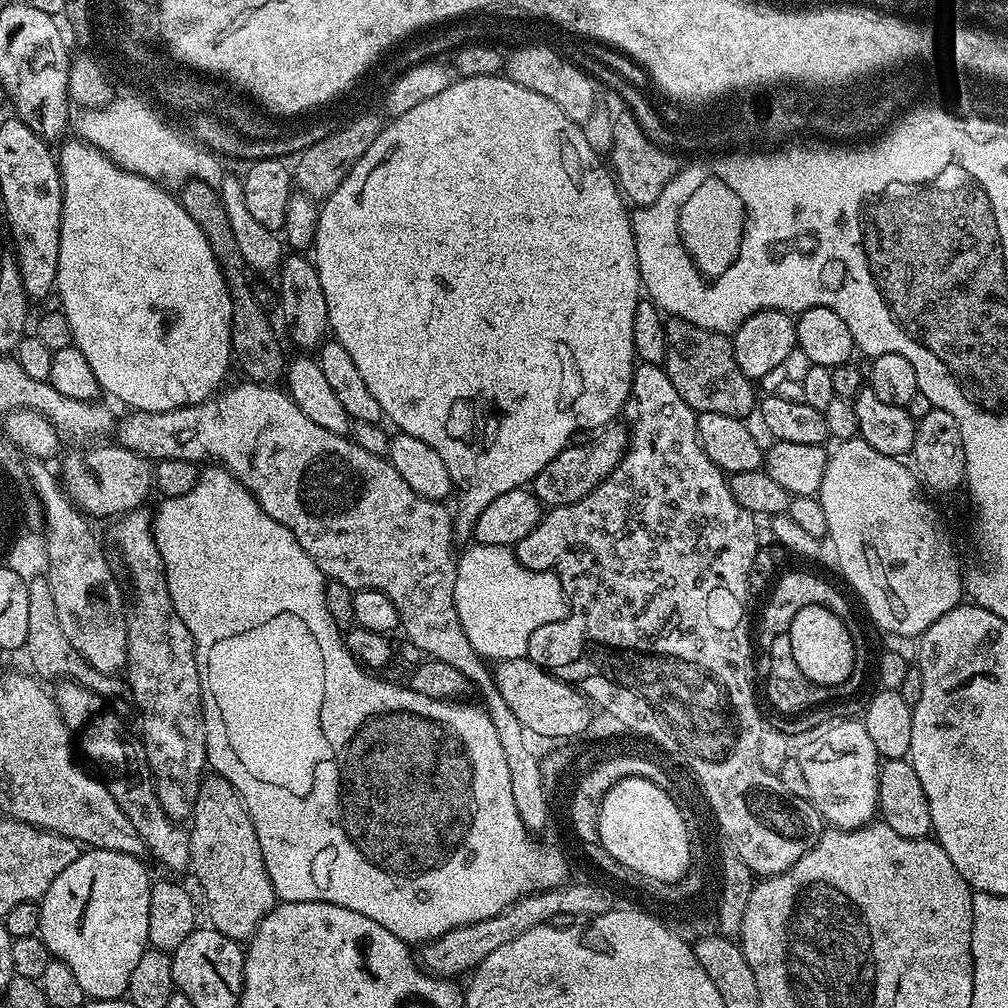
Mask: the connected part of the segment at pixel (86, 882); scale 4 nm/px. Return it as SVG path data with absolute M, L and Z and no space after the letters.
M88 848L81 851L80 857L54 882L50 882L50 890L39 901L41 940L55 959L66 962L82 985L85 997L94 1000L119 1000L128 991L130 974L134 974L134 966L138 966L138 958L149 947L148 931L150 930L150 890L153 877L148 877L145 861L138 856L122 854L114 850Z

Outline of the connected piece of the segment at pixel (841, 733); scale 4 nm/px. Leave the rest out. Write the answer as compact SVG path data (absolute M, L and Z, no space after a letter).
M841 718L827 725L823 730L817 731L804 742L804 749L798 753L798 759L802 766L802 775L806 777L807 797L812 801L812 805L815 806L821 817L833 828L861 828L864 824L873 823L877 819L880 807L878 774L882 757L874 746L874 742L870 742L870 734L866 734L864 723L859 719Z

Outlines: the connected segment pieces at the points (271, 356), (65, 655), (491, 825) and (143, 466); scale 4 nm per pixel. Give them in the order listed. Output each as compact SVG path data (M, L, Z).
M190 180L179 189L178 199L180 205L198 222L202 234L210 242L210 250L214 250L214 258L218 258L220 269L224 272L226 286L230 290L230 302L232 303L232 355L235 363L245 372L247 379L254 384L275 385L276 379L283 377L286 372L286 359L284 360L284 348L268 321L269 313L255 300L253 285L248 285L249 273L238 250L237 239L231 230L230 220L226 216L219 191L213 185L201 180Z
M41 578L27 581L28 601L30 602L30 618L26 621L26 642L24 648L28 652L28 660L32 663L31 671L35 673L41 681L59 682L62 680L73 680L82 686L86 686L91 692L98 692L101 696L111 697L111 692L116 692L122 688L115 675L102 673L95 669L82 656L82 654L72 648L70 641L66 638L65 631L58 618L57 607L54 606L53 591L50 590L47 579Z
M223 466L205 467L190 494L182 494L182 498L173 500L165 499L163 503L160 509L155 509L152 533L158 554L162 554L164 567L168 569L168 589L174 610L178 610L182 622L186 622L186 630L190 630L194 638L210 768L240 792L254 822L258 846L262 846L262 858L277 901L326 902L346 906L346 910L374 918L378 926L386 926L390 934L402 938L405 944L420 946L458 926L482 922L482 918L494 918L494 914L506 910L521 896L546 892L565 883L565 867L559 851L547 852L539 848L519 817L506 755L494 722L484 710L467 708L464 702L426 698L403 683L379 680L376 677L379 675L358 663L344 644L341 628L327 610L324 573L318 570L310 554L298 546L298 538L294 538L282 522L274 522L274 518L258 506L250 490L246 490L246 486L242 486L242 482L234 479Z
M115 442L108 443L85 447L88 448L85 452L72 452L64 460L63 489L72 503L92 518L119 518L141 507L145 503L144 499L154 492L154 468L150 461Z

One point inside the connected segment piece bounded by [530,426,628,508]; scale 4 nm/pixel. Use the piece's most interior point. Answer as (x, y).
(577, 470)

